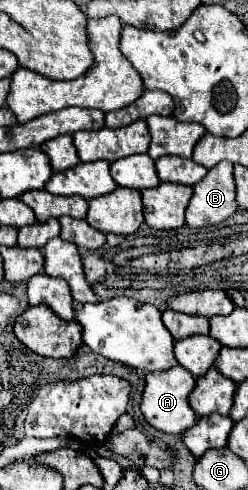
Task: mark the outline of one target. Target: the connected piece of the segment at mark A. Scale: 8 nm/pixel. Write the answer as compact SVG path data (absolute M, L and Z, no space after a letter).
M176 365L168 371L148 373L144 395L142 395L142 405L140 405L146 421L154 429L164 431L164 433L184 433L184 431L188 431L196 423L196 413L188 405L188 395L194 389L194 385L196 385L194 375L180 365Z

